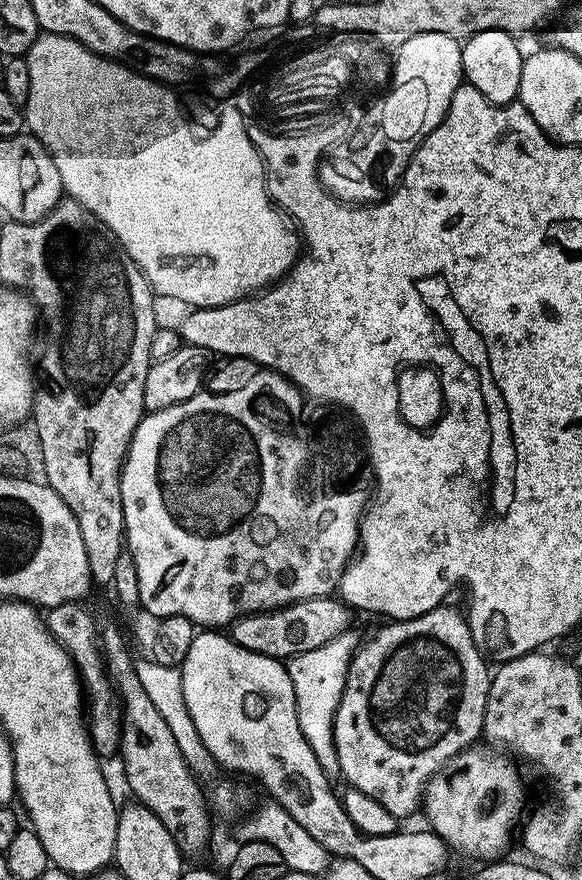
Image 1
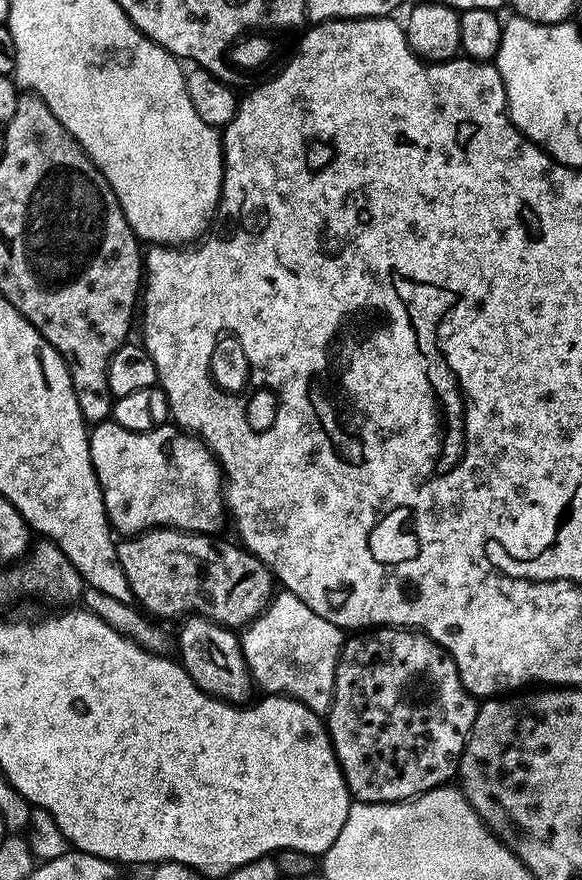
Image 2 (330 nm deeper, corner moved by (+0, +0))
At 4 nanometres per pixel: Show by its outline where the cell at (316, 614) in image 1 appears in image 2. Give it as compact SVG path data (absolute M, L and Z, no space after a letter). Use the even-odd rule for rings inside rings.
M149 528L147 532L124 536L116 545L116 557L122 562L122 570L126 570L133 601L152 618L184 618L192 613L231 630L243 629L253 618L261 616L274 595L271 570L239 543L227 544L220 538L206 532L183 532L181 528Z

